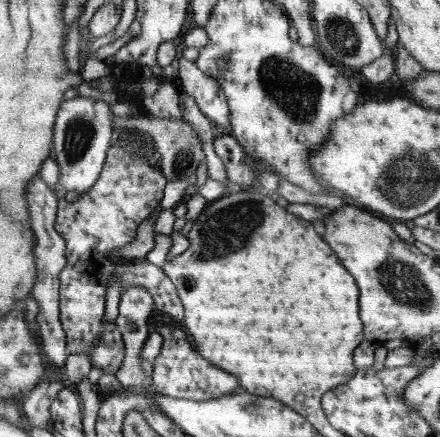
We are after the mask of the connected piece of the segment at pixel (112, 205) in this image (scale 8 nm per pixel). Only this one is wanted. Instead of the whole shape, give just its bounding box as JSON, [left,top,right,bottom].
[54,140,184,374]

